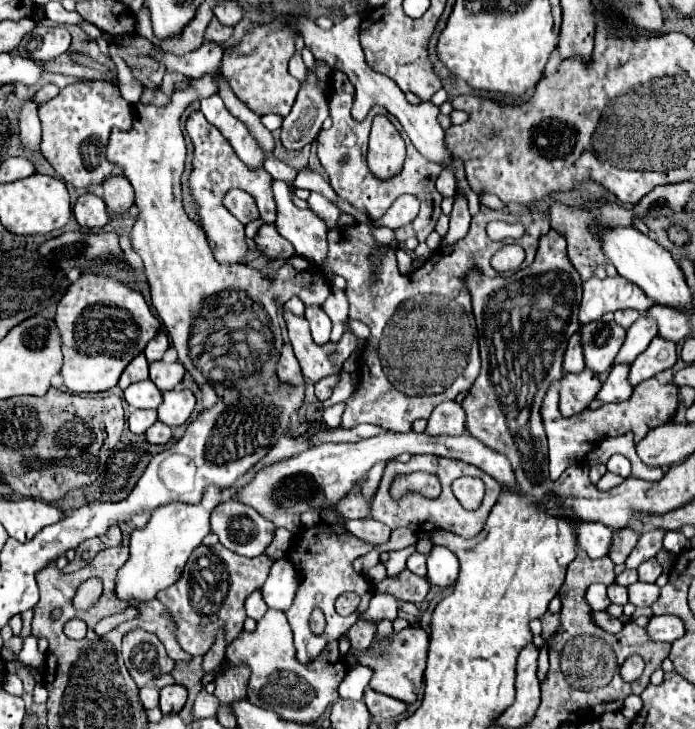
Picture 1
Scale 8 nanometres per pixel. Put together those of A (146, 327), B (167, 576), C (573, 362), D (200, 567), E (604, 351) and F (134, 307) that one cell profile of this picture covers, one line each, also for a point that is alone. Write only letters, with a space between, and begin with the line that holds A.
A F
B
C
D
E

